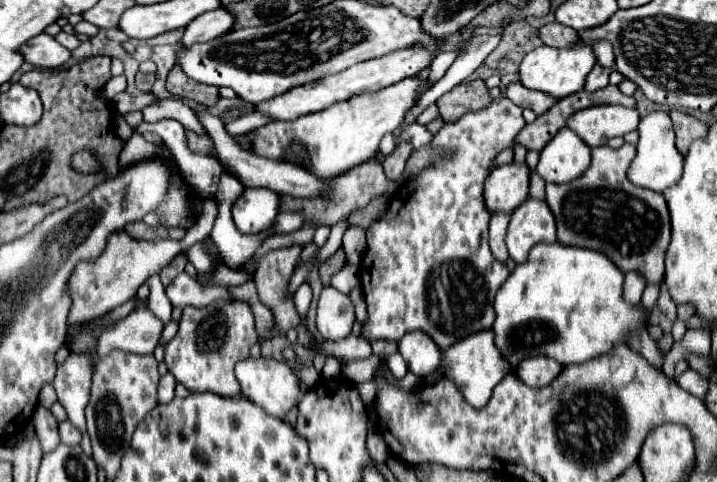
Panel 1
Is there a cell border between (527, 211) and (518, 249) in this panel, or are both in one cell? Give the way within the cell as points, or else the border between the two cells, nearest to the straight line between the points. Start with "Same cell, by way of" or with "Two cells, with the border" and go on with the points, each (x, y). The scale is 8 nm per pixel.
Same cell, by way of (519, 214), (511, 241)

